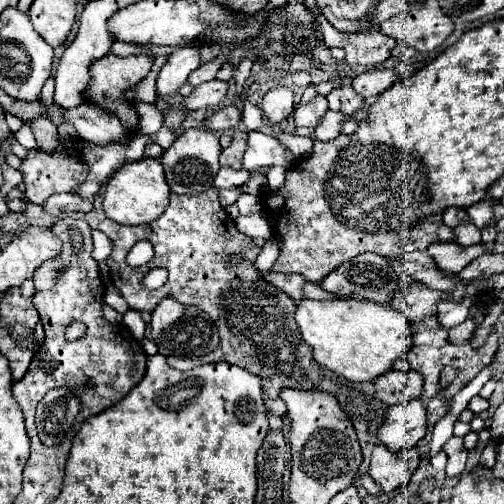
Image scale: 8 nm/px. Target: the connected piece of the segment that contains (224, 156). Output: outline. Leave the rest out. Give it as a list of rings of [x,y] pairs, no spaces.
[[[236,130],[232,136],[232,144],[222,150],[220,154],[220,166],[228,166],[228,168],[242,168],[242,156],[246,150],[246,142],[248,142],[248,132],[244,130]]]

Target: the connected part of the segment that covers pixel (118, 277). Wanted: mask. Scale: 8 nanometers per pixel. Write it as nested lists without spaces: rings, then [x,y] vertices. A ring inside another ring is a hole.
[[[208,188],[198,196],[172,194],[166,212],[152,224],[132,228],[116,224],[114,220],[104,220],[98,230],[104,232],[112,242],[112,254],[106,260],[110,278],[130,308],[152,312],[164,296],[172,296],[180,304],[196,306],[214,318],[220,332],[220,346],[202,360],[170,366],[176,366],[178,370],[190,370],[210,362],[236,364],[260,376],[264,410],[266,414],[274,414],[278,418],[284,416],[284,404],[278,398],[282,388],[312,390],[322,380],[322,368],[312,358],[312,348],[308,348],[308,344],[304,344],[304,340],[300,340],[296,334],[298,326],[282,324],[274,328],[274,322],[296,322],[296,304],[292,304],[288,294],[268,284],[256,270],[252,262],[256,258],[256,244],[252,238],[236,232],[234,220],[218,202],[216,188]],[[142,238],[152,242],[154,258],[146,266],[132,268],[126,262],[126,254],[136,244],[136,240]],[[232,254],[242,256],[244,262],[228,264],[226,258]],[[152,268],[168,270],[168,282],[158,290],[146,290],[142,286],[142,276]]]

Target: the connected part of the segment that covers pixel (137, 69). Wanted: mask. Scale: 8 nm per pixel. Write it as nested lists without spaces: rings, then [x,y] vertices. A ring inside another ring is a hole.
[[[112,52],[106,54],[104,58],[100,58],[100,60],[96,60],[92,64],[92,70],[90,70],[92,82],[88,86],[86,100],[92,102],[92,104],[98,104],[102,108],[108,108],[108,110],[116,112],[118,118],[120,118],[120,122],[124,124],[124,128],[134,134],[138,120],[136,120],[136,112],[134,112],[130,100],[124,98],[124,90],[130,88],[130,86],[134,86],[142,78],[146,78],[146,74],[150,72],[152,64],[154,64],[154,58],[148,56],[148,54],[132,54],[132,56],[118,56],[118,54],[112,54]]]

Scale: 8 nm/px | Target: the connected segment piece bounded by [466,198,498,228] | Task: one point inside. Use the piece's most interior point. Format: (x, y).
(481, 212)

